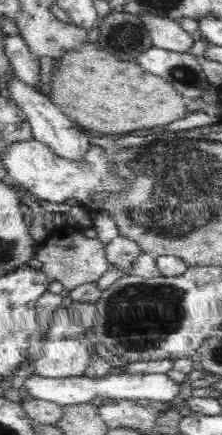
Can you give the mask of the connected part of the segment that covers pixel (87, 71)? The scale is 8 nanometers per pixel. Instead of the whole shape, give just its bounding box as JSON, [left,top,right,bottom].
[48,41,190,137]

